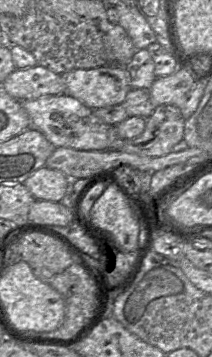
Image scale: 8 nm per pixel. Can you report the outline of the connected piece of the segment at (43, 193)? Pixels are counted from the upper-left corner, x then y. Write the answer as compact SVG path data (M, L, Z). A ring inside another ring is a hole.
M42 167L34 172L23 184L36 200L62 202L70 179L60 170Z

